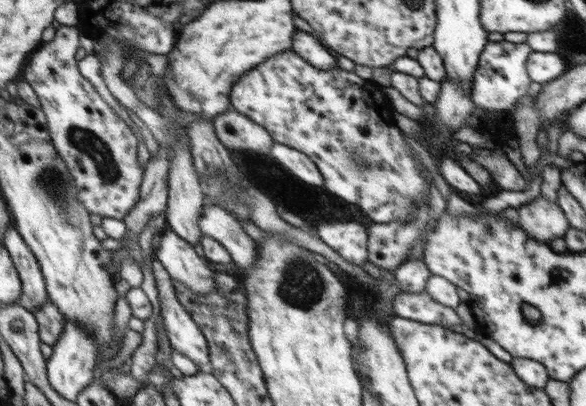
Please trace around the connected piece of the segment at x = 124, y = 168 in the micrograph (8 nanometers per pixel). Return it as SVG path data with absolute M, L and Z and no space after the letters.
M60 26L51 42L43 43L31 70L23 73L23 80L28 82L37 93L40 106L45 113L48 131L53 146L60 157L67 163L71 177L76 182L79 200L90 214L100 214L104 218L125 218L135 208L141 197L143 169L137 162L137 144L139 139L133 129L107 104L97 89L79 72L75 52L79 48L79 33L76 28Z

